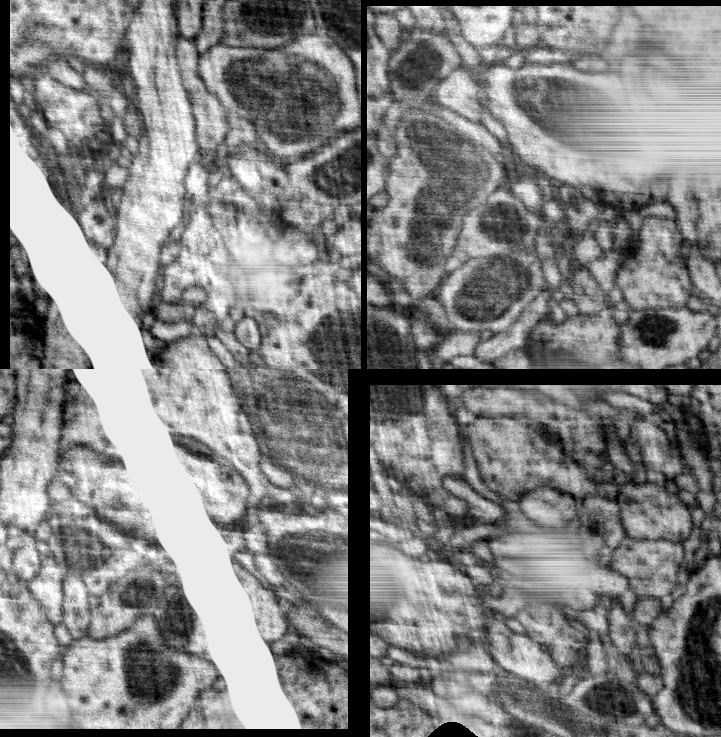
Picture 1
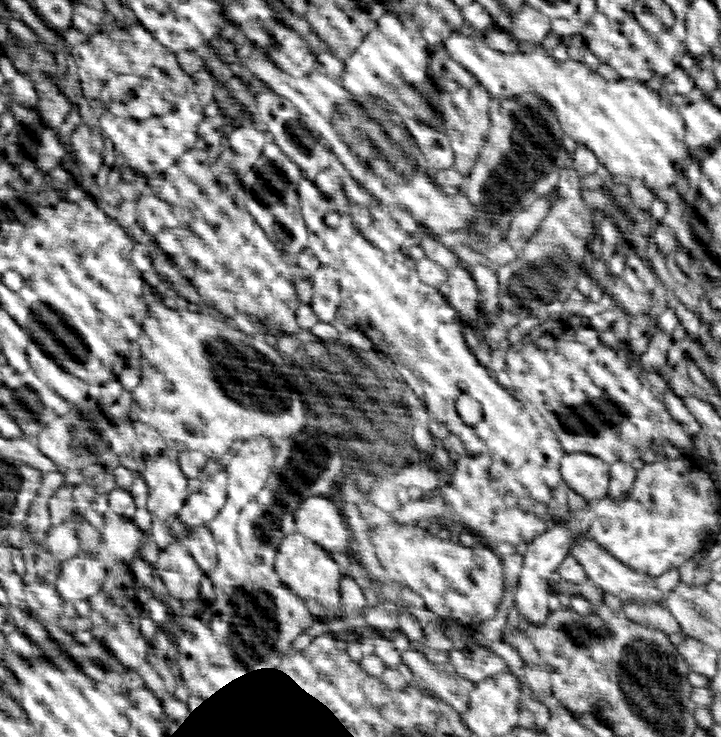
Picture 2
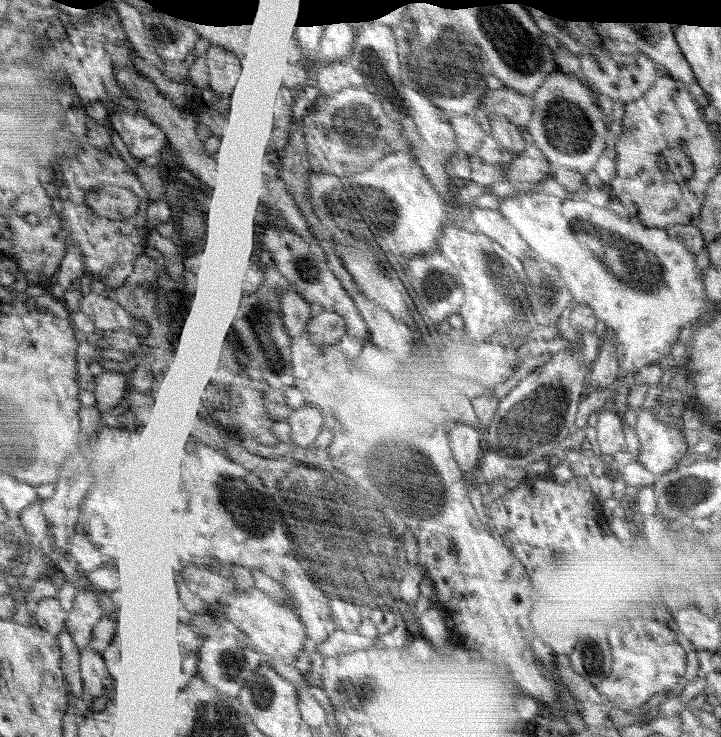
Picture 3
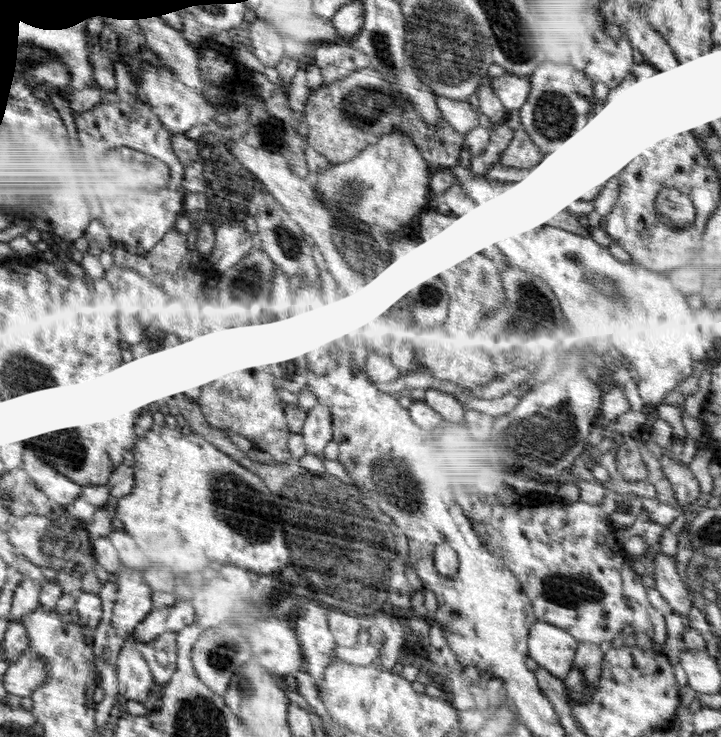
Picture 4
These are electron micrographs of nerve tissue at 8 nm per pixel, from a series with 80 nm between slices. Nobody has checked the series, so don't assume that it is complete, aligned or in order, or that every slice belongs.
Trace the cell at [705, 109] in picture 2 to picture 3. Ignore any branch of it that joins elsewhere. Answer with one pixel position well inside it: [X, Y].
[720, 286]

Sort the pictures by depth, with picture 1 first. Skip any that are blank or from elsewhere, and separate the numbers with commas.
1, 3, 4, 2

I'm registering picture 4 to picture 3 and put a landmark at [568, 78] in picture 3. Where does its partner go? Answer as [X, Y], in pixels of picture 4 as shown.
[557, 66]

